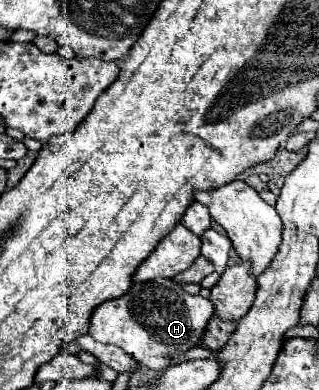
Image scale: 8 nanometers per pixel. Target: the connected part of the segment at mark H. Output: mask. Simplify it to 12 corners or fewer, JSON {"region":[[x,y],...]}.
{"region":[[172,279],[96,307],[88,335],[162,373],[214,305]]}

